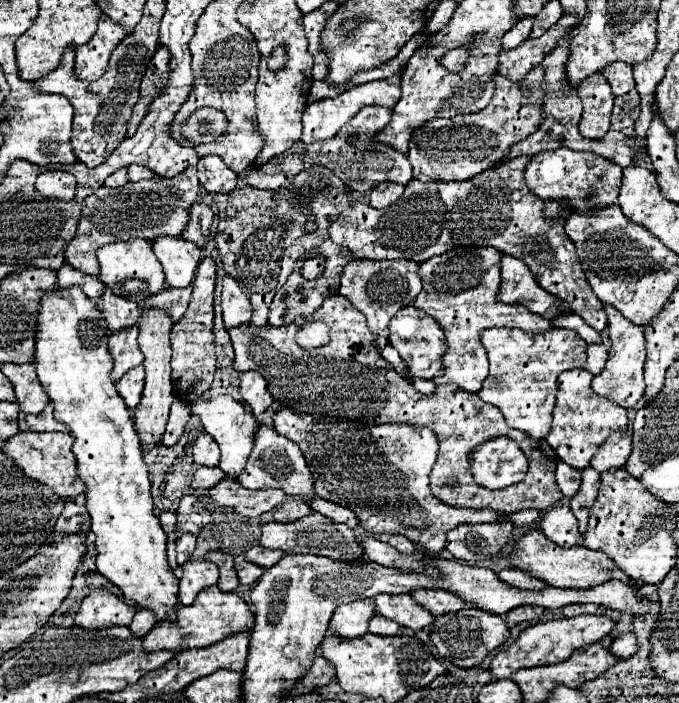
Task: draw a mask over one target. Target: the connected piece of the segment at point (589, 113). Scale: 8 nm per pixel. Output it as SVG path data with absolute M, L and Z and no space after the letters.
M602 74L586 78L578 88L584 112L580 120L580 134L588 138L602 138L610 130L610 114L614 94Z

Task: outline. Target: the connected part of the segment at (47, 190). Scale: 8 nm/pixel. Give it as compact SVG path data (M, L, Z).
M48 170L38 176L36 190L46 198L54 196L54 198L64 198L70 202L74 200L74 176L60 170Z

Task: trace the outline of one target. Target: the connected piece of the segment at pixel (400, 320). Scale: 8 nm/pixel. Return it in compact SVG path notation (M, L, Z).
M406 306L404 310L400 310L392 322L390 322L390 336L388 342L400 352L400 358L406 364L406 378L422 378L422 380L432 380L436 376L442 374L442 356L446 354L448 346L444 340L444 330L440 328L440 324L436 320L432 320L428 314L424 314L422 310L414 308L414 306Z

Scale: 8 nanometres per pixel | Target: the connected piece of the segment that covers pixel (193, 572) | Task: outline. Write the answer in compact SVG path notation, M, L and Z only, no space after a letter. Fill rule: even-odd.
M188 560L184 564L184 574L180 578L180 604L190 606L198 592L218 582L218 570L206 560Z

